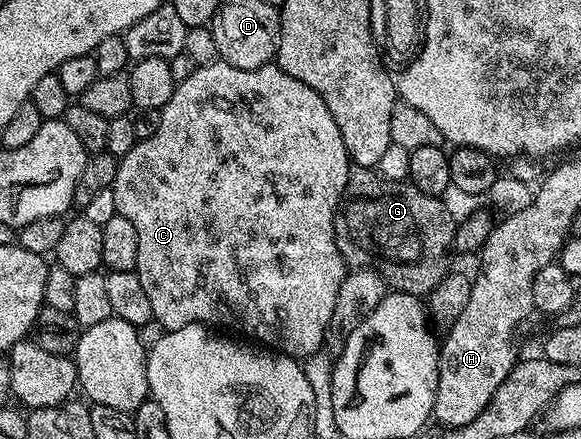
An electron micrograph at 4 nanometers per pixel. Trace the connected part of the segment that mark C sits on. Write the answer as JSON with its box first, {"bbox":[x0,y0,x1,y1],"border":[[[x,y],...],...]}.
{"bbox":[112,61,351,361],"border":[[[218,61],[197,66],[187,81],[178,83],[175,93],[171,93],[171,101],[167,101],[160,113],[155,137],[138,139],[131,153],[120,156],[112,186],[117,214],[127,217],[127,221],[135,225],[135,233],[139,237],[136,273],[147,298],[151,300],[156,326],[161,326],[162,332],[183,329],[192,323],[213,329],[230,327],[233,330],[230,332],[240,333],[258,344],[280,351],[282,355],[292,355],[298,361],[304,361],[309,355],[322,350],[325,334],[331,325],[331,313],[335,313],[335,297],[339,297],[339,285],[343,285],[347,274],[346,261],[339,253],[333,234],[337,208],[345,196],[351,170],[347,145],[343,145],[339,125],[335,125],[335,117],[331,117],[331,109],[327,109],[323,97],[319,97],[311,85],[303,85],[303,81],[291,77],[291,73],[282,67],[266,65],[259,69],[239,69]]]}

